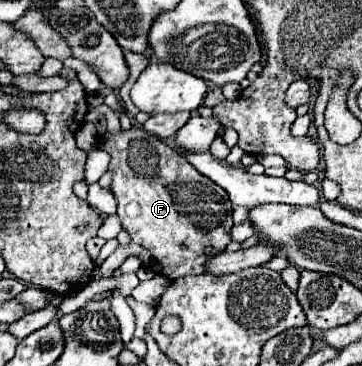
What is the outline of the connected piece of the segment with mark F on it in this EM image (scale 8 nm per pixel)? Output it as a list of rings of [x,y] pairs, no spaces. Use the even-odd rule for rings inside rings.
[[[131,127],[129,131],[119,131],[115,135],[103,135],[99,139],[99,149],[105,149],[111,155],[109,169],[115,173],[111,191],[117,199],[117,215],[123,223],[123,229],[129,231],[131,235],[131,245],[119,247],[113,255],[109,255],[99,265],[99,273],[107,277],[129,255],[137,255],[145,267],[153,269],[159,275],[165,275],[171,281],[185,277],[185,275],[203,274],[203,265],[209,259],[203,253],[203,249],[211,245],[217,251],[223,251],[227,243],[231,241],[233,203],[229,203],[229,197],[225,195],[225,191],[211,179],[203,177],[181,153],[173,151],[163,139],[149,135],[141,127]]]

